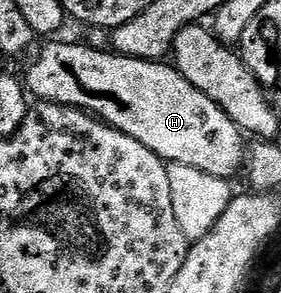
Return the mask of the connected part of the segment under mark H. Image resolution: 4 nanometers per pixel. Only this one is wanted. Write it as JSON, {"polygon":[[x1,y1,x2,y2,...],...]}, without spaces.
{"polygon":[[57,41,46,42,49,44,38,53,29,72,23,75,24,86,34,100,78,107,89,115,95,115,104,123,135,137,139,145,147,145,147,149,164,159,166,164,195,165,195,169,203,169,203,173,211,173,211,177,227,180,232,180,233,174,246,164,247,139,241,128,227,117,218,103,207,97,207,93,199,93,199,89,195,89,195,85,191,85,191,81,187,81,176,67,165,61,132,59,109,49,96,51,81,43,53,42]]}

